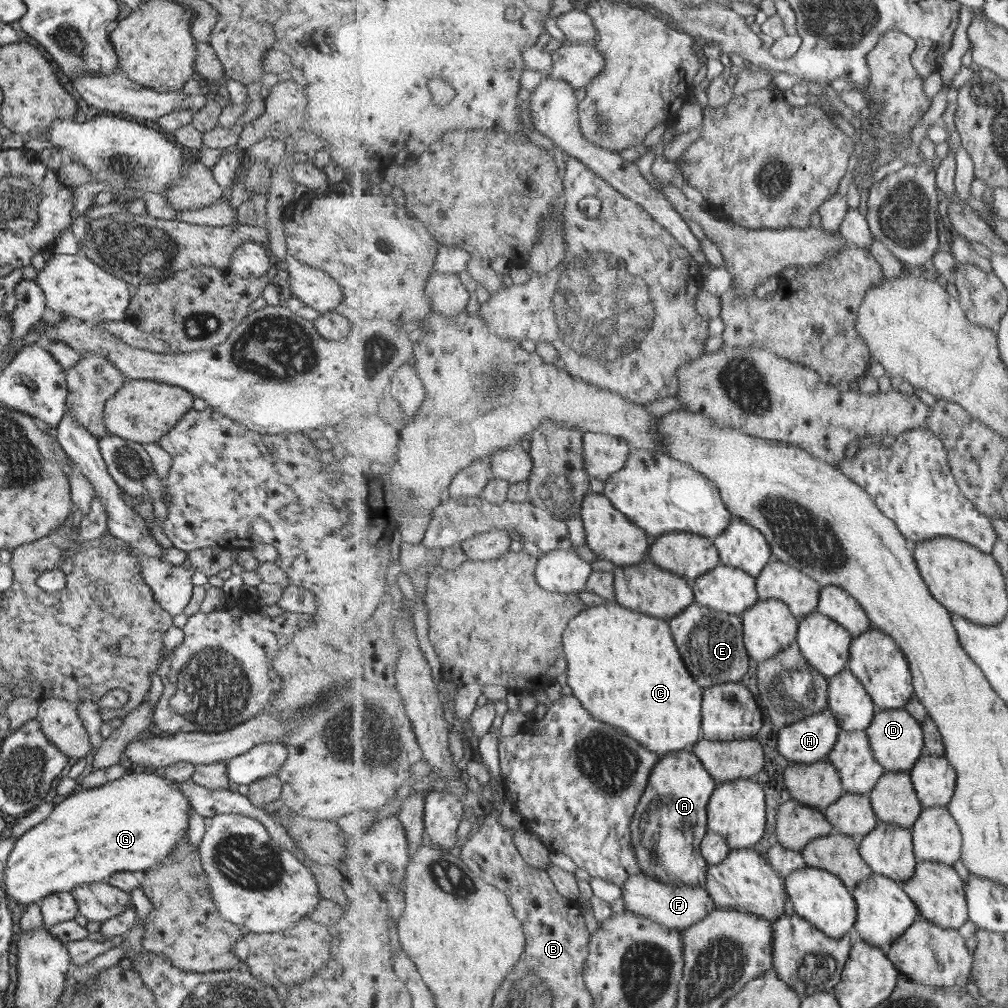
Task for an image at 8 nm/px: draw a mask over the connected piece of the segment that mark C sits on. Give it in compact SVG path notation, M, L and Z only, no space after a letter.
M616 601L586 608L563 633L563 650L568 660L567 684L597 720L623 728L645 748L660 756L693 748L703 738L703 688L679 658L669 620L635 612Z

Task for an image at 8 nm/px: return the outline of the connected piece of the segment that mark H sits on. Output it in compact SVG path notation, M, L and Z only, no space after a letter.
M828 709L777 730L777 750L791 764L828 759L842 731L837 717Z

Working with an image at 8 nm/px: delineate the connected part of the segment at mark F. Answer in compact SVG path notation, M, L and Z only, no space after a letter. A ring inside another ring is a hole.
M642 872L627 879L621 887L625 910L651 918L665 927L688 929L717 910L715 901L703 886L671 885Z

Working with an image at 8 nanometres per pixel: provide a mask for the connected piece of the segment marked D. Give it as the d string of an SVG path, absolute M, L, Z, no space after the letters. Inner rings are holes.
M905 708L879 710L866 731L877 761L883 765L887 772L911 772L926 752L924 728Z

